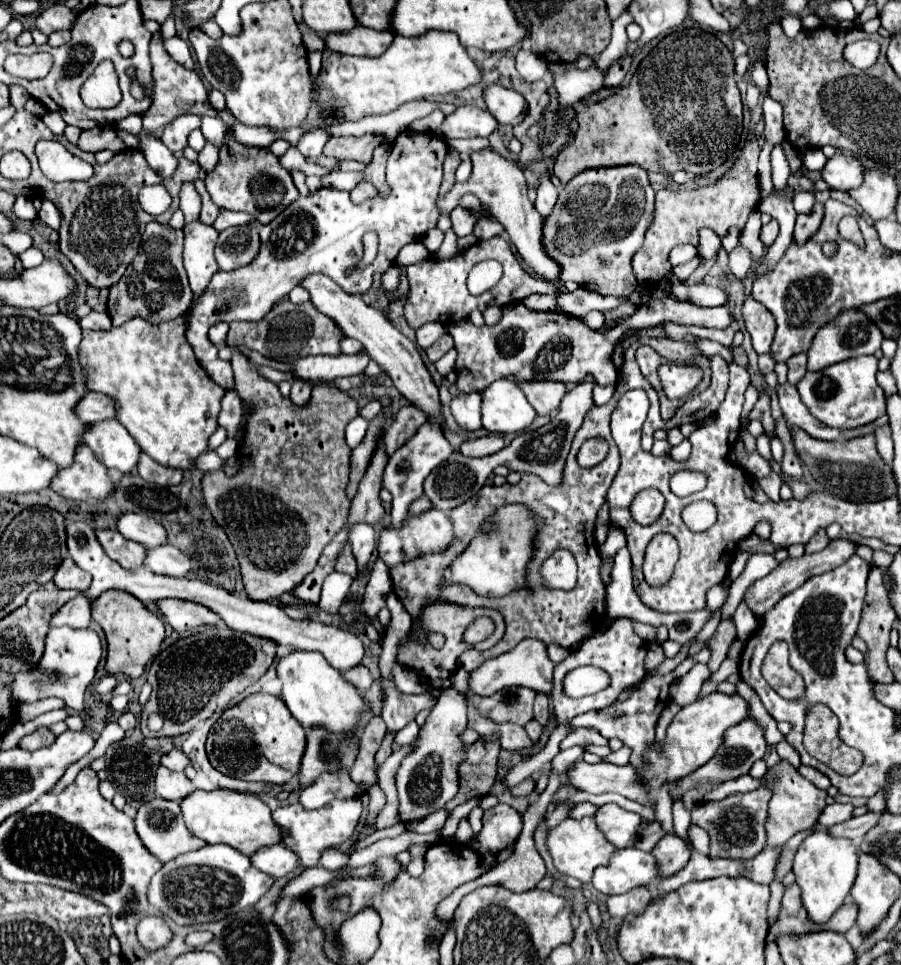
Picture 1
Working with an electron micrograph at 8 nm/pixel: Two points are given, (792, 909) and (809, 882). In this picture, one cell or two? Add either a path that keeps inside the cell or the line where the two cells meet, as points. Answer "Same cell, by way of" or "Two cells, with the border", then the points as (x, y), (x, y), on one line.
Two cells, with the border (796, 883), (800, 887), (801, 903), (804, 905), (805, 913), (808, 915), (808, 918), (812, 920), (813, 923), (819, 924), (823, 927)

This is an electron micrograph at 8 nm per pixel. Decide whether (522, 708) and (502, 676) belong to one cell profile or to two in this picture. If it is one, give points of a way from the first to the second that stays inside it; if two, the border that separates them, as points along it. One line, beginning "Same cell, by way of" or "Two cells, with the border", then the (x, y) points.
Two cells, with the border (476, 694), (488, 697), (499, 692), (501, 689), (516, 686), (532, 688), (537, 693)

